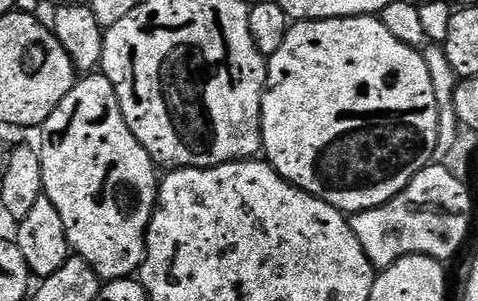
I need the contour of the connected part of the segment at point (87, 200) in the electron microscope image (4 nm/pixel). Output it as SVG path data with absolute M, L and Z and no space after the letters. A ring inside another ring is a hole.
M101 73L79 78L39 134L43 194L60 215L71 252L88 261L103 281L131 278L146 256L147 229L157 207L158 169L128 129L112 81Z

